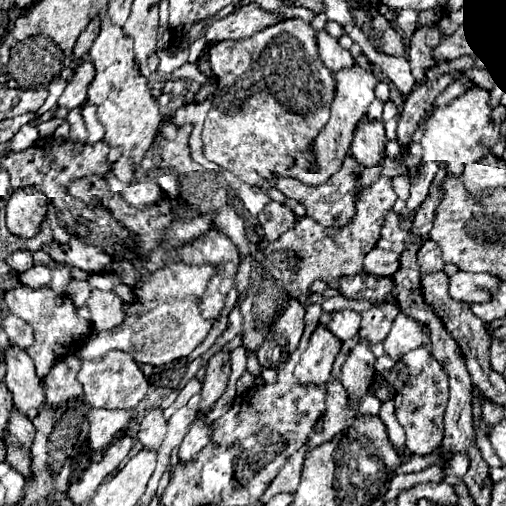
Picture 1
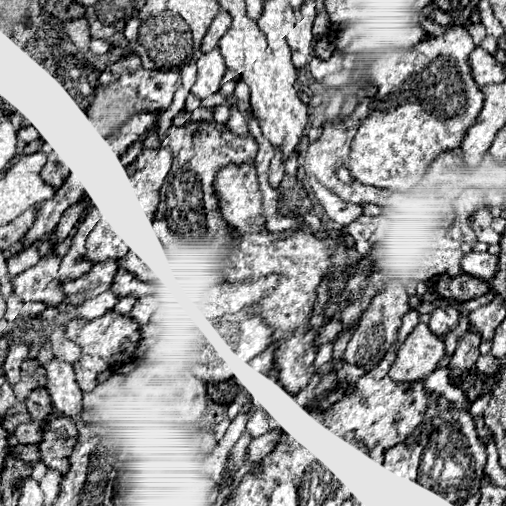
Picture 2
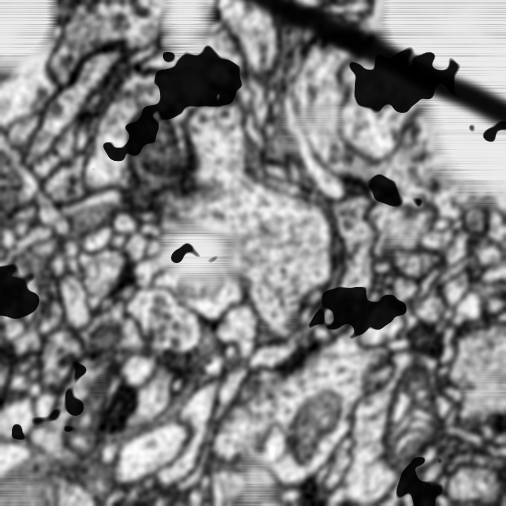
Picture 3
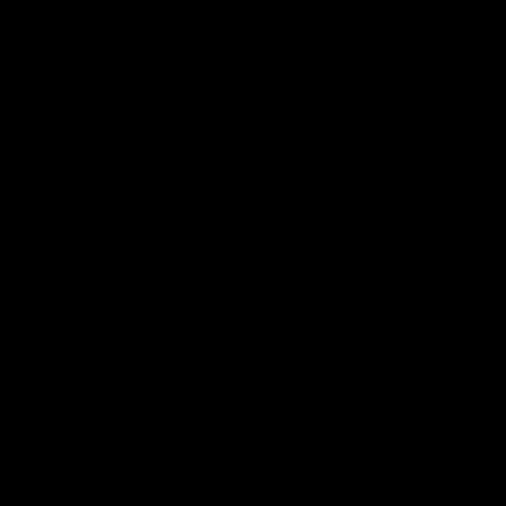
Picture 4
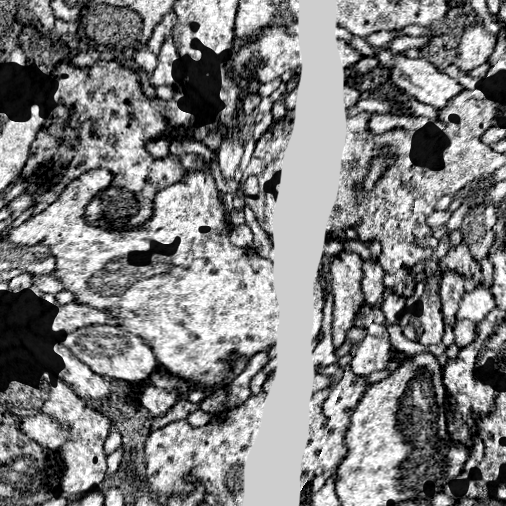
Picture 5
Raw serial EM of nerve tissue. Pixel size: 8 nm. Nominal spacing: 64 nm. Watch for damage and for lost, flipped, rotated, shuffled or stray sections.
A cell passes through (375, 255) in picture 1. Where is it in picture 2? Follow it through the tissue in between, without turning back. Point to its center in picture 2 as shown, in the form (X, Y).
(482, 264)

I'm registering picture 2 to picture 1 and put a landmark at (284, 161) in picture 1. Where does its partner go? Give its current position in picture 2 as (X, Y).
(422, 169)

